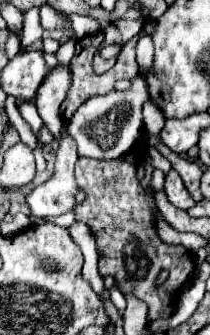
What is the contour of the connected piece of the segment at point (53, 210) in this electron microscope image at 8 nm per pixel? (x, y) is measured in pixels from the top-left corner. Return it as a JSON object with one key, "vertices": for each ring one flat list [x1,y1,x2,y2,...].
{"vertices":[[66,124,62,126,58,144,60,146,56,150,56,170,52,178,48,178,26,196,31,213,36,217,58,216,76,206,74,194,78,186,74,180,74,164,78,160,78,152,74,150,70,134,66,134]]}

